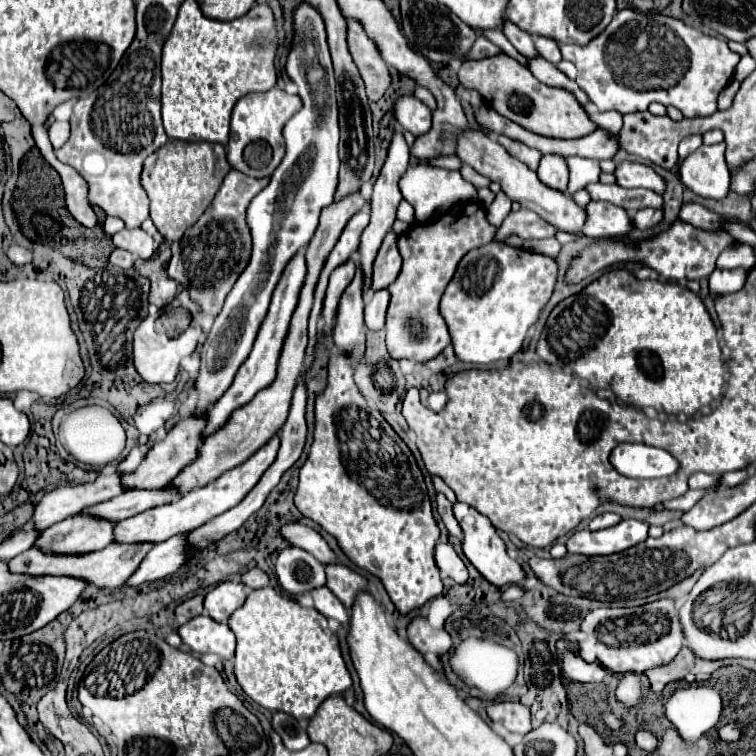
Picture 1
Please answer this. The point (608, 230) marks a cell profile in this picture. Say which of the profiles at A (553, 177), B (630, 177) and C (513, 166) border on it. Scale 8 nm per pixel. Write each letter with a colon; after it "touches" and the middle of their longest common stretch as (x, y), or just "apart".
A: apart
B: apart
C: touches (584, 221)

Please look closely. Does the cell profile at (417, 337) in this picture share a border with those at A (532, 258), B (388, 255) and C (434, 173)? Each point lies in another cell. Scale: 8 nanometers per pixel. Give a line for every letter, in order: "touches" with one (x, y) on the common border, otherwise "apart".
A: touches (447, 286)
B: touches (401, 259)
C: touches (462, 202)

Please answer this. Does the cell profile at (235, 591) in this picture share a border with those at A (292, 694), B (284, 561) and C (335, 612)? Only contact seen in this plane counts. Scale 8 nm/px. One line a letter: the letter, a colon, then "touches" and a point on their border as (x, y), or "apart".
A: touches (238, 607)
B: apart
C: apart

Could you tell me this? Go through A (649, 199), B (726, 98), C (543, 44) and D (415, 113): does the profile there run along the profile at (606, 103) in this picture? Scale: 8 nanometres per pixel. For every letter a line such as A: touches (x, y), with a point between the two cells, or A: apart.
A: apart
B: touches (719, 94)
C: touches (560, 51)
D: apart

